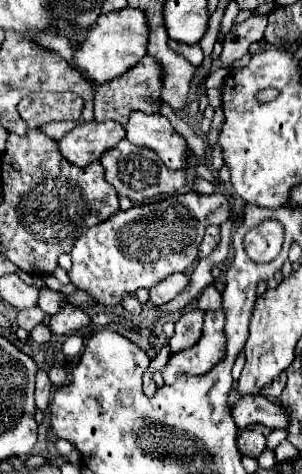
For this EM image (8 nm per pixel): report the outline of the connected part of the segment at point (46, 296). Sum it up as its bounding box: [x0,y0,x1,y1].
[17,270,67,314]

